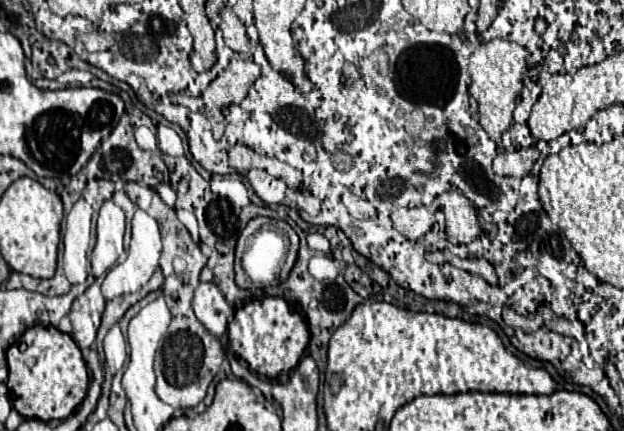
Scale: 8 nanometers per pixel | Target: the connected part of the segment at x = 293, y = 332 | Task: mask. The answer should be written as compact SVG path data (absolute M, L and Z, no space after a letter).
M263 297L253 299L235 311L235 317L227 327L227 337L229 347L247 361L253 373L273 379L299 363L309 343L309 329L303 315L291 309L283 297Z

